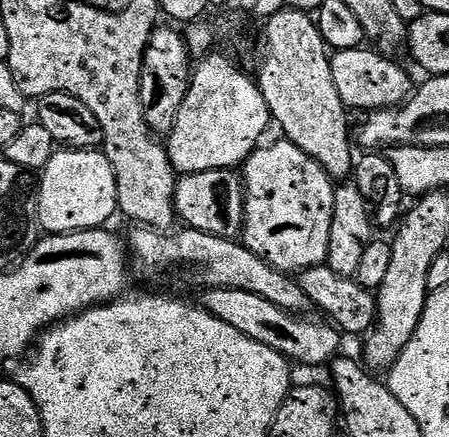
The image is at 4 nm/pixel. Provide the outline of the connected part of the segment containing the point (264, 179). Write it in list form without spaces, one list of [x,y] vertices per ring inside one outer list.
[[[289,141],[281,142],[270,144],[267,142],[261,149],[252,152],[250,158],[246,160],[244,166],[241,168],[240,178],[244,184],[244,194],[246,196],[246,216],[242,219],[240,239],[249,251],[259,255],[265,263],[272,265],[278,271],[283,273],[301,273],[307,271],[309,267],[323,266],[326,262],[326,255],[330,251],[330,230],[332,229],[332,213],[334,212],[335,184],[326,171],[314,159],[308,158],[299,147],[292,145]]]

